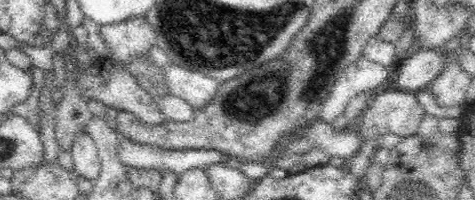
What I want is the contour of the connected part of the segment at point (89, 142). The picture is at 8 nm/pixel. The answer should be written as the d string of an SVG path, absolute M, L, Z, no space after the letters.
M86 129L77 133L69 151L72 156L74 171L79 176L94 181L99 174L101 165L99 165L99 155L97 155L94 140Z

